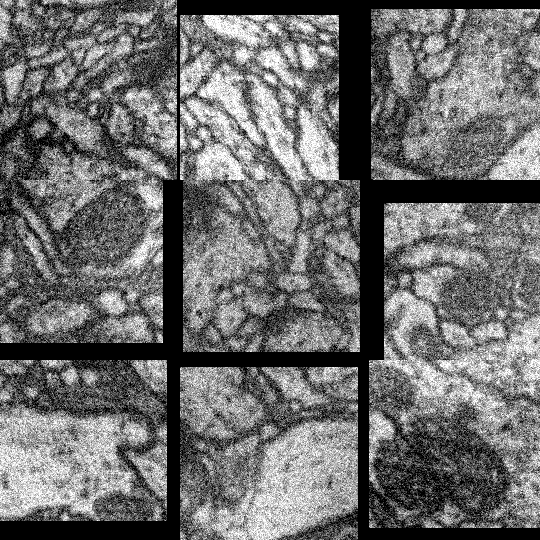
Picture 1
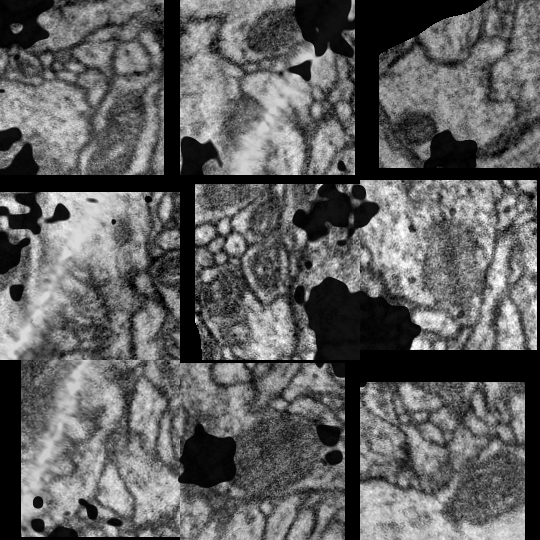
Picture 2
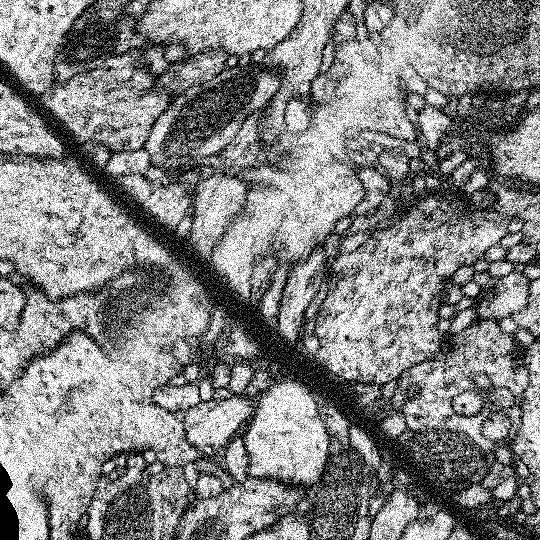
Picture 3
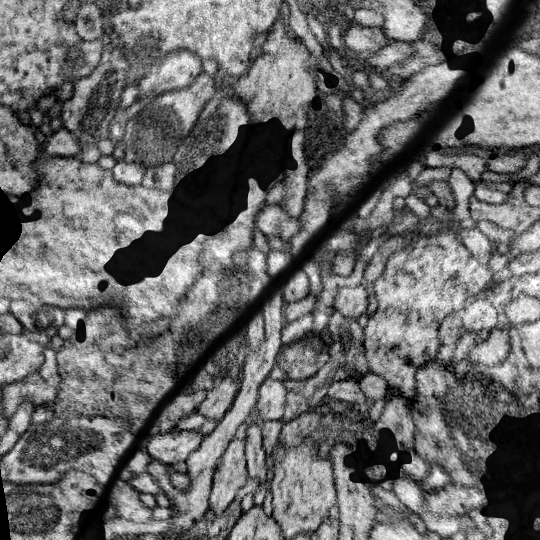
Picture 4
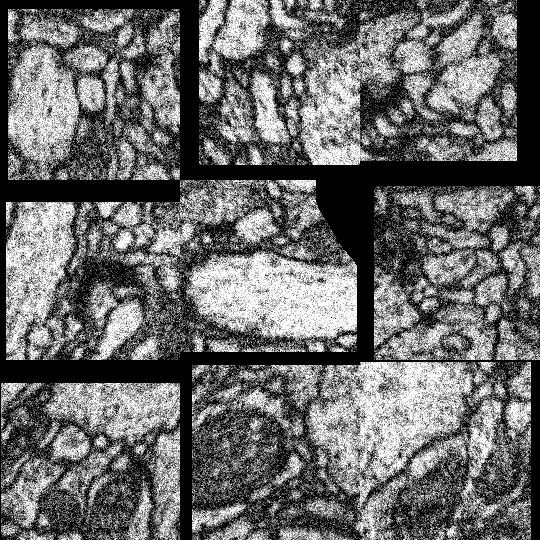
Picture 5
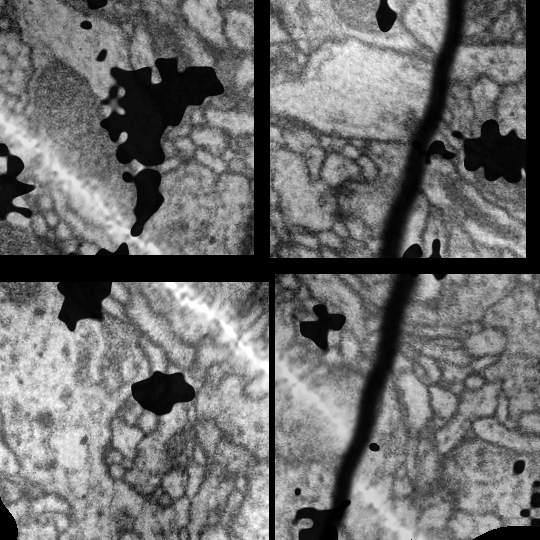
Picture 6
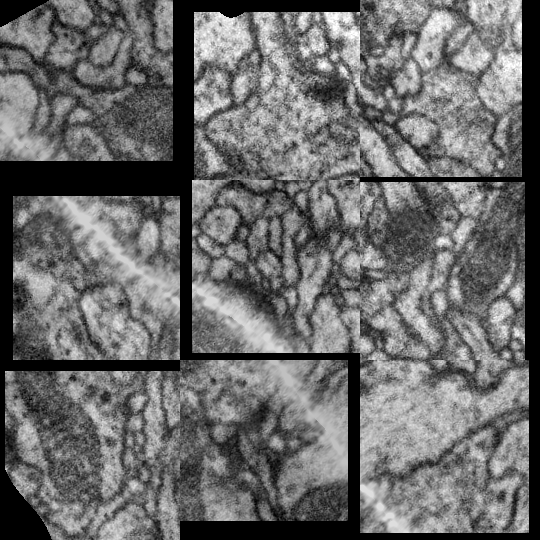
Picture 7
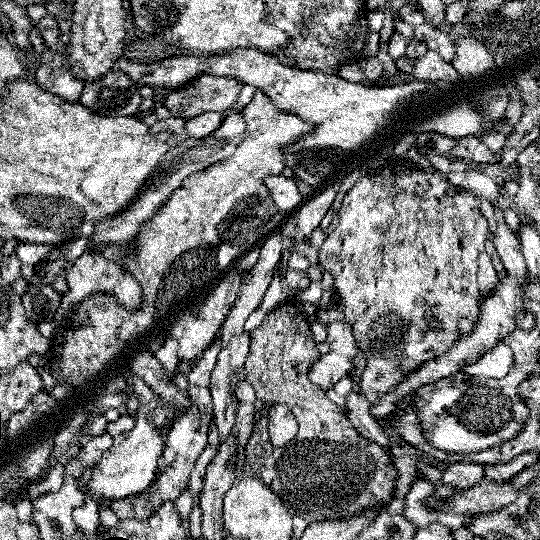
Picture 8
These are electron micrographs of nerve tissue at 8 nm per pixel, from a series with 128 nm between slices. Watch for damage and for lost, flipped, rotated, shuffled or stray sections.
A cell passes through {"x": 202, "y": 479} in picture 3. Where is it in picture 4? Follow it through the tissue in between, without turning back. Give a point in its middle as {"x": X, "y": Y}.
{"x": 256, "y": 461}

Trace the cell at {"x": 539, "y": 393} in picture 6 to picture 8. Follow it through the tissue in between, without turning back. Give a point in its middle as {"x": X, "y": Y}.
{"x": 190, "y": 249}

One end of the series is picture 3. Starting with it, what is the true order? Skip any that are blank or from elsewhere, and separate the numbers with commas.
3, 5, 4, 1, 8, 2, 7, 6

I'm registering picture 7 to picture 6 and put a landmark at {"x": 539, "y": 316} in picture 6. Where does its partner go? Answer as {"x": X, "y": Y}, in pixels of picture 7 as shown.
{"x": 490, "y": 132}

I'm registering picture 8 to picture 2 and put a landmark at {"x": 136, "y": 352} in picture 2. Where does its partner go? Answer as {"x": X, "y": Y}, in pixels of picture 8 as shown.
{"x": 479, "y": 198}

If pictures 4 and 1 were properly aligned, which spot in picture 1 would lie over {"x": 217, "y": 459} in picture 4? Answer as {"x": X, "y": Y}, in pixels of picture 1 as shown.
{"x": 221, "y": 70}

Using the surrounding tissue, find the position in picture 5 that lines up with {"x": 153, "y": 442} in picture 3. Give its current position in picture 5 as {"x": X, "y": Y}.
{"x": 410, "y": 102}

